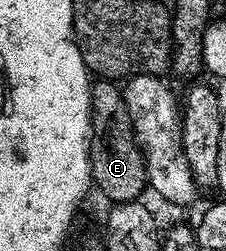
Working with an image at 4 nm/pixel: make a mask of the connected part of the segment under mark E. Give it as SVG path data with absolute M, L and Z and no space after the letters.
M97 80L92 83L91 89L93 91L93 133L91 135L91 172L93 173L93 186L96 187L96 189L101 189L102 192L110 198L110 203L116 204L118 202L136 202L142 197L141 193L146 193L147 190L147 179L145 177L145 157L141 155L141 146L135 141L131 112L127 112L127 104L125 103L125 96L122 87L113 80Z

